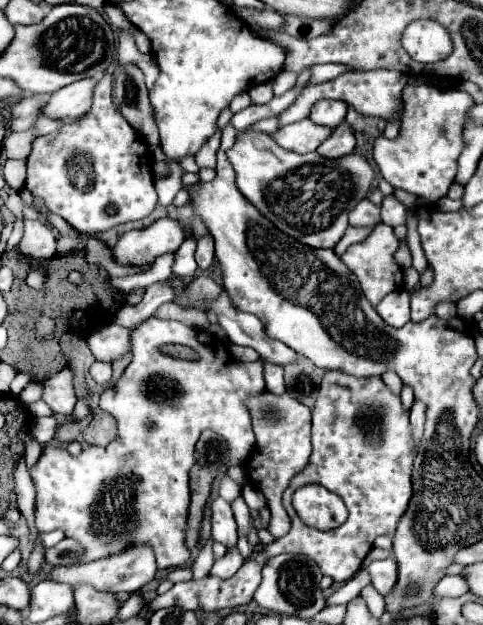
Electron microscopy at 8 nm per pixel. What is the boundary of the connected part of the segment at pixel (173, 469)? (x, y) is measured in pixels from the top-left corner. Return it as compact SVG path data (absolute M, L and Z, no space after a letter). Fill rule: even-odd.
M155 317L149 318L143 322L143 324L135 330L135 334L133 334L133 360L131 360L131 364L127 366L127 370L123 372L123 376L119 378L119 382L117 382L113 388L105 390L105 392L101 394L101 400L99 400L101 410L109 412L109 414L115 418L115 422L117 422L117 438L115 438L115 442L111 442L111 444L107 444L107 446L84 447L83 452L81 452L79 456L69 454L63 447L47 446L42 451L41 456L39 456L39 460L35 462L35 466L29 470L29 472L31 472L31 478L33 478L33 482L35 482L35 488L37 488L37 498L35 498L35 528L37 528L37 532L51 532L51 530L57 530L57 528L59 528L59 530L65 532L65 536L79 540L79 542L85 546L85 560L81 560L81 564L83 564L83 562L91 562L91 560L97 560L97 558L105 558L105 556L111 556L111 554L117 554L117 552L125 550L127 544L133 544L133 542L147 542L147 544L153 548L153 552L155 552L157 568L183 566L183 564L189 560L189 550L187 550L187 546L185 546L185 524L187 524L187 508L189 508L189 470L191 470L193 464L195 464L193 452L195 452L195 444L197 444L197 440L199 440L199 434L201 434L205 428L211 428L211 430L217 432L224 438L229 446L230 457L226 463L226 467L241 466L241 464L247 460L247 456L251 456L251 452L255 450L255 434L253 434L253 430L251 430L251 414L249 414L249 410L247 410L247 406L245 406L243 400L245 400L247 396L259 394L259 392L263 392L263 390L265 390L265 380L263 380L263 362L261 362L261 360L255 362L255 364L247 364L247 366L245 366L245 364L235 364L235 362L229 358L227 348L223 348L223 344L221 344L217 338L209 336L205 330L189 328L189 326L185 326L185 324L181 324L181 322L175 320L162 320ZM163 344L183 344L183 346L189 346L189 348L193 348L193 350L199 354L199 360L191 362L191 360L181 360L181 358L173 358L173 356L159 354L159 348L161 348ZM95 520L99 520L99 524L101 524L103 528L115 526L115 524L119 522L119 524L125 526L125 530L121 530L121 532L117 532L117 534L113 534L113 532L105 534L105 532L101 532L101 530L95 528Z

